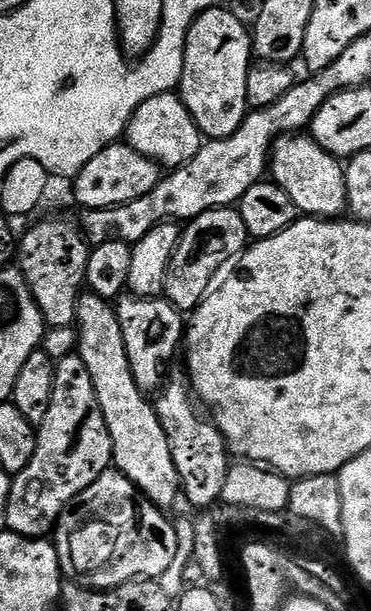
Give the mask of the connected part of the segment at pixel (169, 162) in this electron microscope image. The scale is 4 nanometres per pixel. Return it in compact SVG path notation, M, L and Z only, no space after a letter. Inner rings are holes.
M174 92L156 94L139 106L128 122L124 140L132 150L144 154L144 158L154 160L166 170L176 169L196 158L204 143L202 132L192 114L188 114L188 106L184 106L181 95Z

